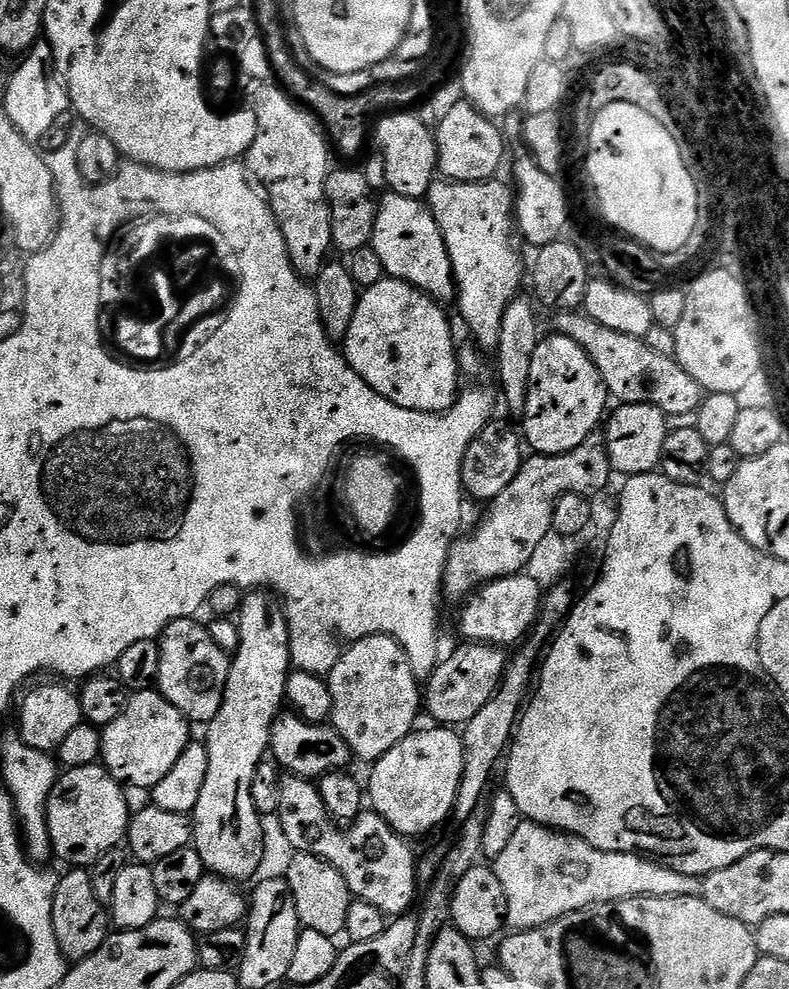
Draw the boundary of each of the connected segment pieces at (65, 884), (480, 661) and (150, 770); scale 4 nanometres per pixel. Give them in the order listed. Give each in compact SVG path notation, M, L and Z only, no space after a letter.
M72 868L65 876L61 875L57 879L56 893L52 903L52 921L54 922L54 938L58 938L58 946L62 950L65 961L85 960L103 946L110 935L110 916L106 906L98 902L98 894L94 894L91 871Z
M495 644L463 645L453 656L445 655L437 664L435 672L426 682L422 692L422 704L440 726L463 726L490 702L490 698L500 688L504 678L504 670L508 666L509 657L504 656L505 649Z
M160 691L132 692L124 713L114 718L112 724L103 725L100 751L103 767L129 789L151 790L182 758L182 750L190 742L188 728L190 721Z

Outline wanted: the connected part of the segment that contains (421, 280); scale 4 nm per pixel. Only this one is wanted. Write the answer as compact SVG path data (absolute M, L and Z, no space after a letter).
M385 191L376 205L370 247L378 258L382 258L384 271L391 279L412 284L419 292L425 292L437 302L455 301L456 281L452 279L450 254L446 250L442 230L438 230L438 222L424 200Z

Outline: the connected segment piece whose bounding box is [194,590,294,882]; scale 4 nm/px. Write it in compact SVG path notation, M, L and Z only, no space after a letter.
M249 591L240 603L238 623L240 649L231 657L232 669L226 682L224 701L216 717L206 726L210 770L206 770L206 786L202 786L194 813L194 847L211 875L233 882L245 882L259 870L264 860L264 828L260 825L263 824L262 818L256 812L254 798L250 798L250 782L254 782L254 770L269 751L272 724L285 707L288 678L294 665L288 618L281 601L271 591Z

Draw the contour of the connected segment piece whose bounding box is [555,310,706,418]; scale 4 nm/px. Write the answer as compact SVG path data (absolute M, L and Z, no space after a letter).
M583 311L561 312L555 317L555 331L570 338L586 350L594 366L602 374L604 385L608 387L609 397L620 404L649 404L664 413L665 417L684 416L697 412L706 395L704 388L686 374L686 370L675 358L665 358L646 346L639 336L618 334L610 326L594 322Z

